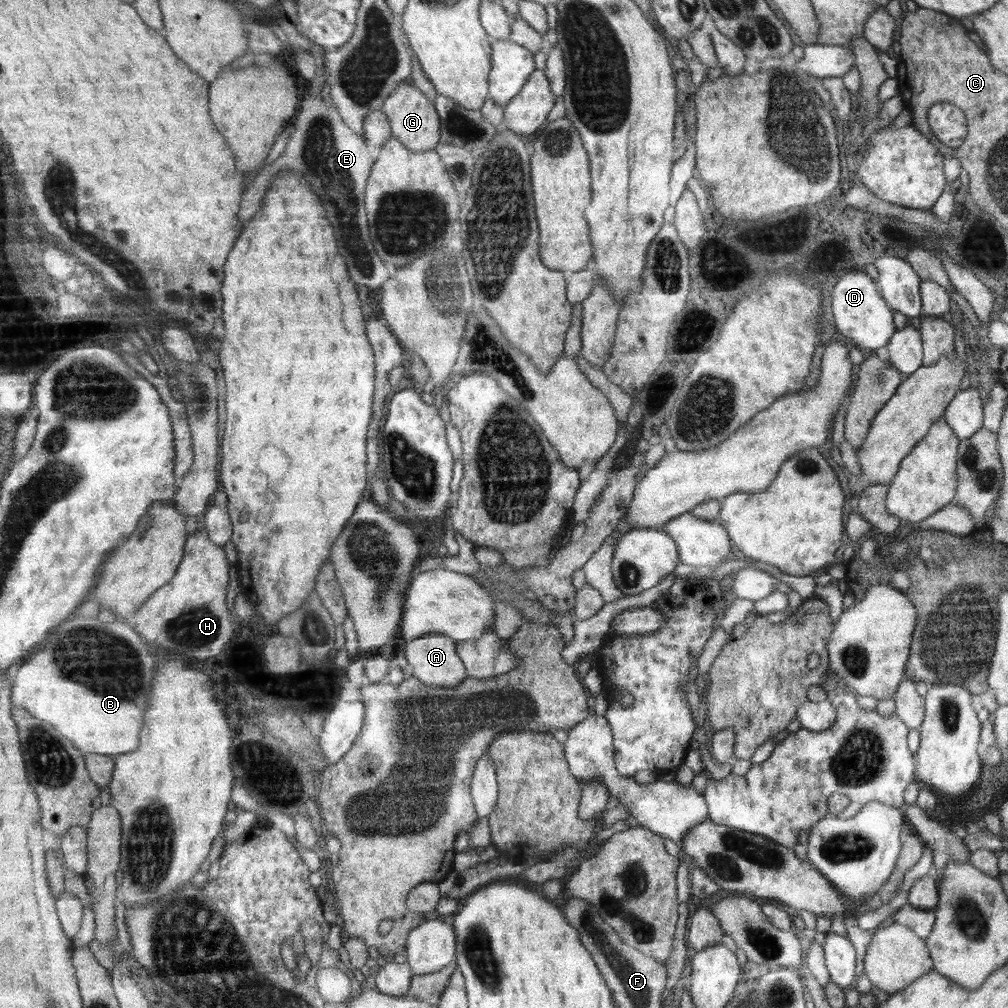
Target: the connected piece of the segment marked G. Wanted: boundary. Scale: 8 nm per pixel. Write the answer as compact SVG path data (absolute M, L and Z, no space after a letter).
M401 83L395 91L389 95L385 101L382 111L388 116L392 126L392 134L395 135L407 148L413 152L425 152L436 149L440 144L441 121L436 103L417 89L414 85L410 86Z

